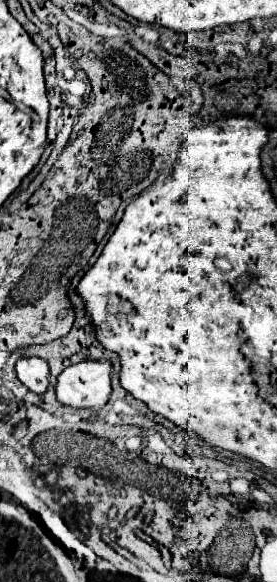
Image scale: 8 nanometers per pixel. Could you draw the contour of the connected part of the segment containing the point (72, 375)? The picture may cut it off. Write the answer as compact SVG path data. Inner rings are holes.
M83 361L67 367L55 385L57 401L73 409L101 409L111 395L111 365Z

